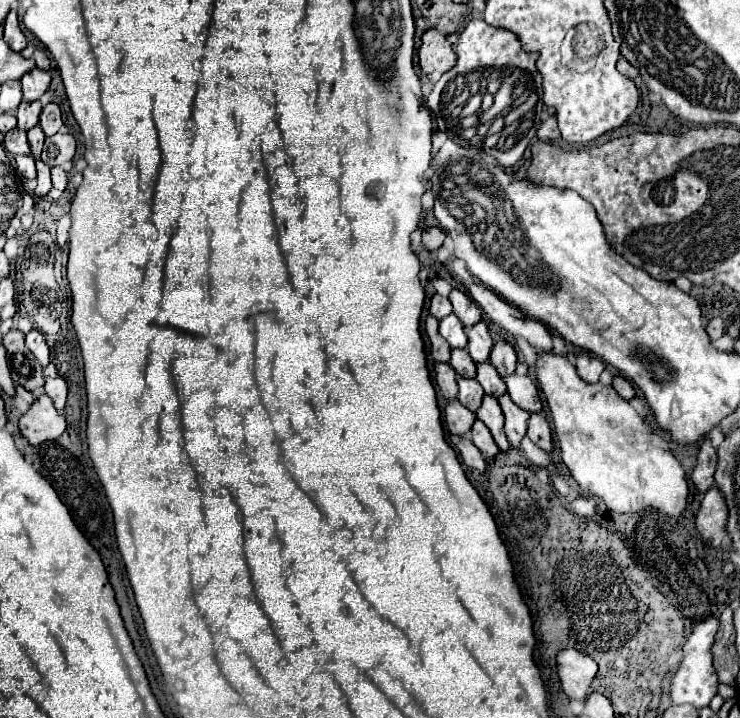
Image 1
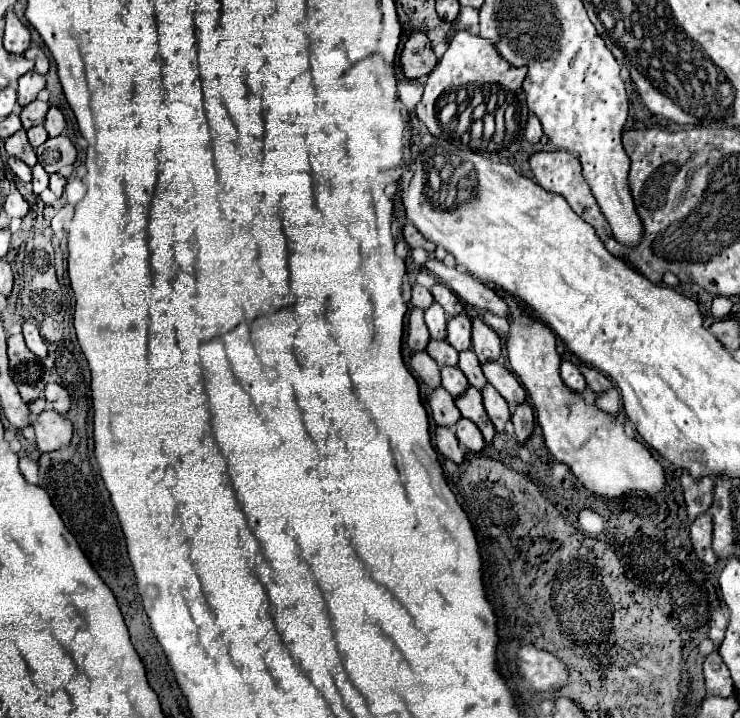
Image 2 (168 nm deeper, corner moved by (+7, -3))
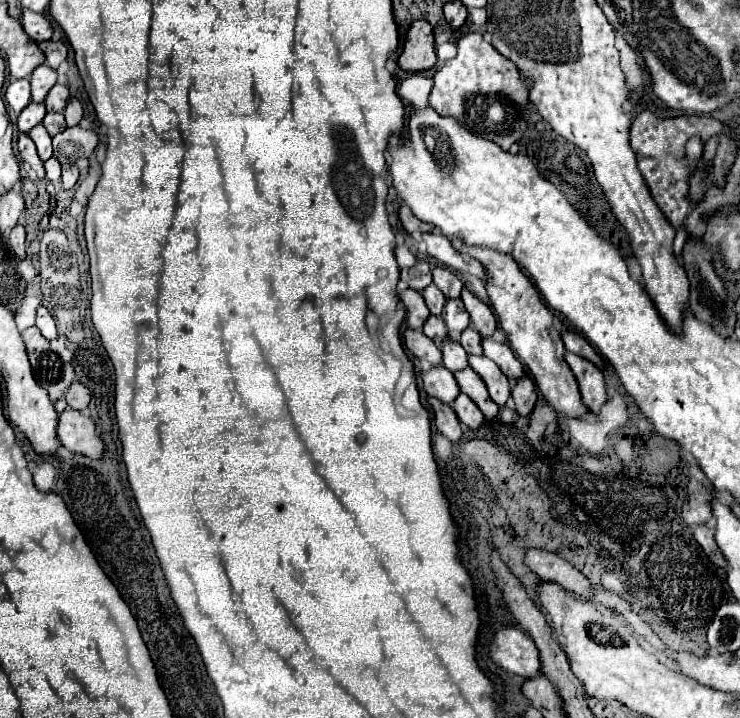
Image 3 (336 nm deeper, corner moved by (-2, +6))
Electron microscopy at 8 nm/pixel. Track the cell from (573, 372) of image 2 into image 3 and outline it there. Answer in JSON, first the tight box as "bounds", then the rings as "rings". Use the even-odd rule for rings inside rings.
{"bounds":[565,352,607,414],"rings":[[[565,352],[567,356],[567,364],[573,370],[577,382],[579,382],[579,390],[583,396],[585,406],[597,414],[599,408],[607,402],[607,394],[605,394],[605,382],[603,382],[603,372],[591,364],[589,360],[573,354],[573,352]]]}

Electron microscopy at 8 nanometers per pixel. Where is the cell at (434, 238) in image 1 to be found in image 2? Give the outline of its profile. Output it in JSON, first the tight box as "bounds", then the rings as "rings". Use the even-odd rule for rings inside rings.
{"bounds":[402,223,436,253],"rings":[[[404,223],[404,227],[402,227],[402,235],[404,235],[406,243],[408,243],[412,249],[414,249],[414,247],[424,247],[424,249],[430,251],[430,253],[436,249],[436,245],[434,245],[432,241],[424,239],[422,233],[420,233],[412,223]]]}

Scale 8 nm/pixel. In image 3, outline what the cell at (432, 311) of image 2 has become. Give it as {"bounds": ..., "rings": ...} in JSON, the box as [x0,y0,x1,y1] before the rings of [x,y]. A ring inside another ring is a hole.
{"bounds":[423,284,447,316],"rings":[[[431,284],[423,290],[423,296],[425,296],[425,302],[427,302],[431,314],[433,316],[443,316],[443,308],[445,308],[445,300],[447,300],[443,296],[443,292],[435,284]]]}

